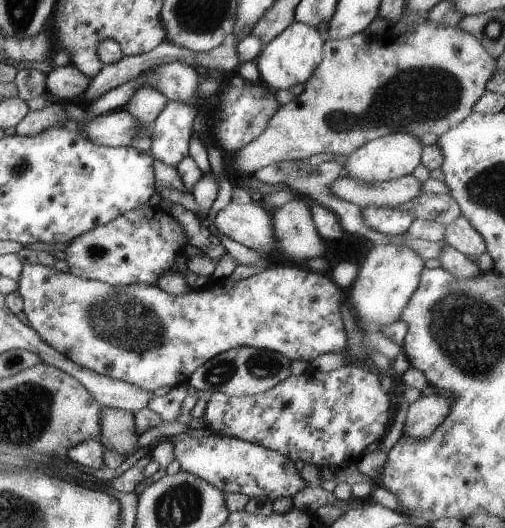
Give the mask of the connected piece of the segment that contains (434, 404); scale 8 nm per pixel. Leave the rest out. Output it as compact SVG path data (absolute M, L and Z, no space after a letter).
M431 393L419 396L406 409L403 434L415 438L424 438L443 421L450 410L451 399Z

